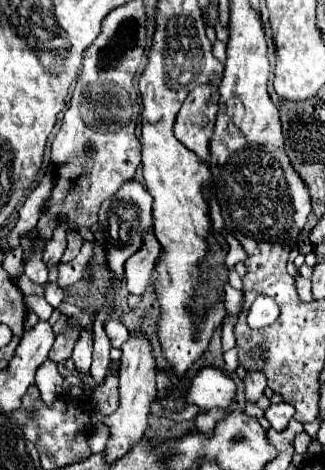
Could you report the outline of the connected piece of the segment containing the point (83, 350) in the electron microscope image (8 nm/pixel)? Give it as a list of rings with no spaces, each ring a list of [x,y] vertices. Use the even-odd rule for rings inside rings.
[[[82,327],[80,337],[72,349],[72,359],[78,371],[86,373],[90,371],[90,363],[92,363],[92,333],[88,329]]]

